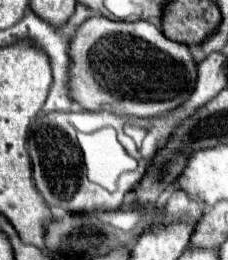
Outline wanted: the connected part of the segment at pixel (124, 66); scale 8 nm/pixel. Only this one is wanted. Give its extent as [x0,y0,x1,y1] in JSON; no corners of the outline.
[70,16,198,118]

